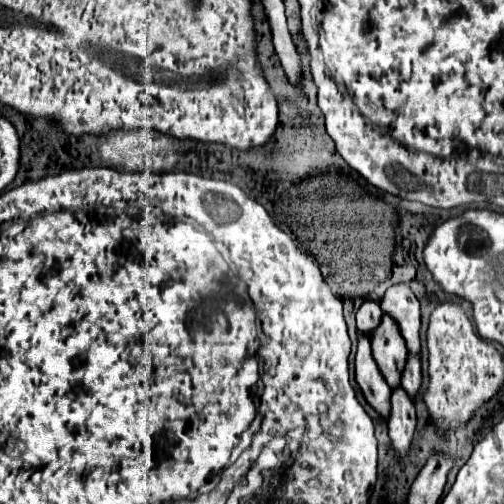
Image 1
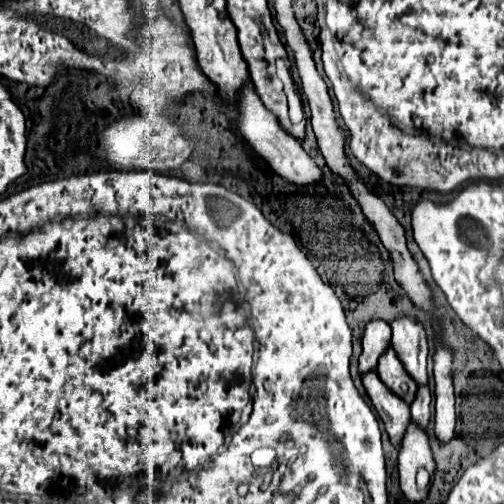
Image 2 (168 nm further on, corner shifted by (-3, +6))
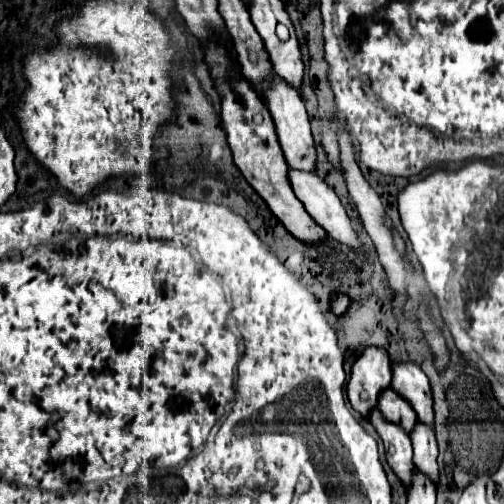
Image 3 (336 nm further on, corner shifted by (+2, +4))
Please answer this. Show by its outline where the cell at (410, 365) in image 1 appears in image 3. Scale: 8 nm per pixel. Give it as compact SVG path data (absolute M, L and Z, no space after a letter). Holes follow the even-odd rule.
M417 421L413 431L411 431L411 441L413 441L413 461L415 465L429 475L435 483L437 483L437 441L435 441L435 433L429 425Z

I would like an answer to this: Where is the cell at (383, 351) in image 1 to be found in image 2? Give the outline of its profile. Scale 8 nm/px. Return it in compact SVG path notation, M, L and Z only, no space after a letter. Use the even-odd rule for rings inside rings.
M388 349L388 353L384 353L384 357L380 357L380 365L378 365L378 377L380 381L384 381L384 385L398 395L404 403L412 403L416 399L416 391L418 385L412 381L412 377L408 377L406 369L400 365L394 349Z

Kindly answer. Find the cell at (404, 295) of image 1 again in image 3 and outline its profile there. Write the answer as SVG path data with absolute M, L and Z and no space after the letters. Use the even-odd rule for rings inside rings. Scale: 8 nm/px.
M399 361L391 365L391 387L403 395L417 413L417 419L433 427L433 399L429 379L423 369L413 361Z

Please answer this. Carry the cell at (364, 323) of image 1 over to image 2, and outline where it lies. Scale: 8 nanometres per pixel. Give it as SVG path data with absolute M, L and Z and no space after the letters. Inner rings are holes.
M376 319L366 325L364 337L362 337L362 355L360 355L360 375L366 375L370 371L376 371L378 359L386 353L390 347L390 325Z

